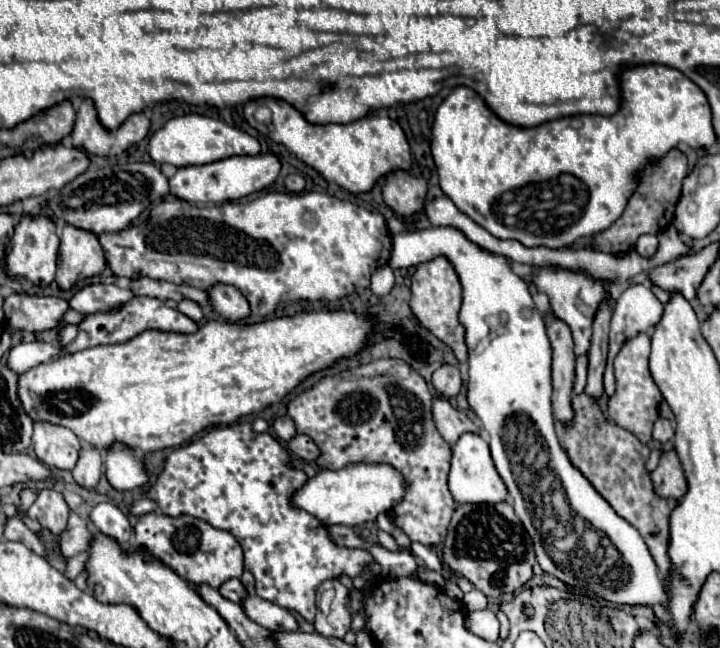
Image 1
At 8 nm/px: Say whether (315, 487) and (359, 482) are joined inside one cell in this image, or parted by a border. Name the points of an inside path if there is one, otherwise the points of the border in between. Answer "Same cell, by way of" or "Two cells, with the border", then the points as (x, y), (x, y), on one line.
Same cell, by way of (333, 499)

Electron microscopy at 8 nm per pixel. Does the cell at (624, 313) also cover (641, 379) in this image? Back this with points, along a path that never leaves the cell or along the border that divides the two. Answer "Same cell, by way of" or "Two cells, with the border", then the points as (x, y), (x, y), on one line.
Two cells, with the border (609, 397), (612, 397), (616, 391), (614, 360), (623, 348), (625, 341), (637, 337), (639, 333), (648, 332), (651, 335)

